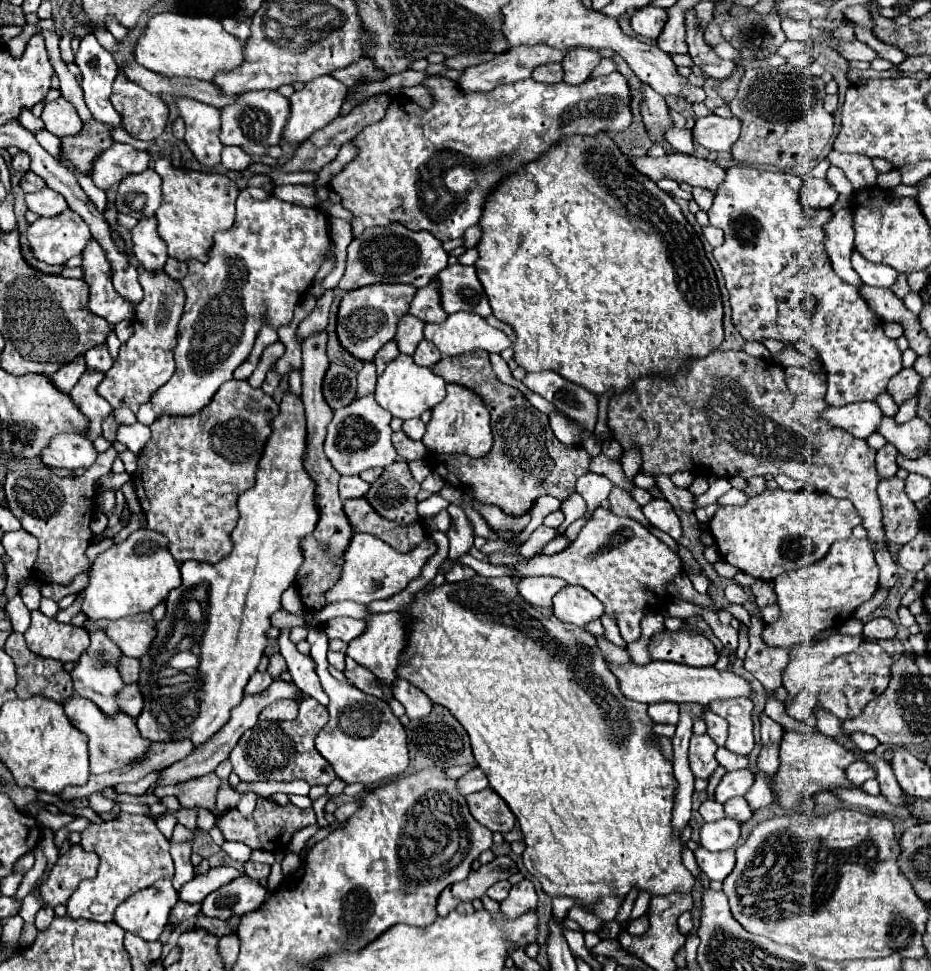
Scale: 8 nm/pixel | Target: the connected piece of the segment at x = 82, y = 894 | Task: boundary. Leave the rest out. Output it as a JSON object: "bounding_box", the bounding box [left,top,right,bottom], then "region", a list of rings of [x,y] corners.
{"bounding_box":[68,813,174,923],"region":[[[120,813],[112,821],[92,823],[82,831],[80,845],[86,851],[94,851],[100,855],[98,875],[94,879],[86,879],[78,885],[78,889],[68,899],[68,915],[72,919],[94,919],[108,923],[114,917],[116,907],[134,895],[136,891],[150,887],[160,877],[172,877],[174,865],[170,857],[170,841],[158,831],[156,821],[148,815],[130,815]]]}

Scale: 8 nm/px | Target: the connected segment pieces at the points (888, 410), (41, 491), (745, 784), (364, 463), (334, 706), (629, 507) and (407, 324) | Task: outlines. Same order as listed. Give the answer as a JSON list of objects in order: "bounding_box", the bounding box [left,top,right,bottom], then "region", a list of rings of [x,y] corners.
[{"bounding_box":[876,393,898,415],"region":[[[880,393],[880,395],[876,397],[876,403],[880,405],[880,409],[882,409],[884,415],[896,415],[896,411],[898,411],[896,401],[894,401],[888,393]]]},{"bounding_box":[4,447,137,585],"region":[[[110,447],[106,453],[98,457],[98,463],[94,463],[94,467],[76,477],[58,477],[48,467],[34,471],[34,475],[30,475],[30,469],[10,471],[6,475],[4,489],[6,489],[8,509],[20,519],[22,527],[40,541],[34,575],[42,583],[70,585],[76,575],[80,575],[90,567],[90,561],[86,557],[86,547],[94,539],[90,523],[96,515],[96,489],[98,489],[96,481],[110,473],[116,457],[127,463],[127,472],[130,475],[136,472],[137,455],[130,450],[119,453],[114,447]]]},{"bounding_box":[714,769,754,803],"region":[[[736,769],[736,771],[728,771],[720,785],[716,787],[716,793],[714,793],[714,799],[718,803],[726,803],[728,799],[732,797],[738,797],[738,795],[746,795],[748,789],[754,785],[754,773],[750,769]]]},{"bounding_box":[324,393,398,475],"region":[[[374,393],[356,399],[344,409],[336,409],[324,441],[324,453],[330,459],[332,467],[340,475],[360,475],[364,469],[388,467],[390,463],[394,463],[398,455],[390,439],[392,437],[390,419],[392,415],[376,403]]]},{"bounding_box":[308,627,410,785],"region":[[[308,627],[308,639],[312,647],[310,655],[316,661],[316,673],[320,677],[320,683],[324,691],[330,697],[330,721],[328,725],[322,727],[322,731],[316,737],[316,749],[320,755],[332,765],[334,773],[344,781],[344,783],[364,783],[372,785],[384,779],[398,777],[400,773],[406,771],[410,765],[408,757],[408,747],[406,747],[406,731],[402,723],[394,717],[392,709],[384,699],[370,697],[360,689],[354,689],[350,685],[344,685],[336,681],[328,667],[328,637],[322,627]]]},{"bounding_box":[608,489,650,529],"region":[[[612,489],[610,495],[608,495],[608,501],[610,501],[610,511],[616,513],[616,515],[624,515],[624,517],[632,517],[636,519],[638,523],[642,523],[646,529],[650,529],[650,521],[644,517],[642,513],[642,507],[630,497],[628,491],[624,489]]]},{"bounding_box":[396,315,424,355],"region":[[[404,315],[398,323],[398,333],[396,333],[396,341],[400,347],[400,353],[404,355],[412,355],[418,347],[418,343],[424,339],[424,321],[420,321],[414,315]]]}]

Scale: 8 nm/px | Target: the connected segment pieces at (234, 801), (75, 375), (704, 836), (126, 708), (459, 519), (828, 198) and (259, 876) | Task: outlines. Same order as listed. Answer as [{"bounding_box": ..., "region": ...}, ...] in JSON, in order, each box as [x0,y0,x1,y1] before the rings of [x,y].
[{"bounding_box":[216,779,242,815],"region":[[[220,779],[222,783],[220,783],[220,787],[218,787],[218,795],[216,795],[216,815],[222,815],[222,813],[226,813],[226,811],[230,811],[230,809],[236,809],[236,805],[238,805],[238,801],[242,799],[242,791],[238,791],[238,789],[234,789],[230,783],[228,783],[228,779]]]},{"bounding_box":[52,355,86,391],"region":[[[78,355],[74,361],[66,363],[60,371],[56,371],[56,373],[52,375],[52,383],[54,383],[60,391],[70,391],[84,371],[86,371],[84,355]]]},{"bounding_box":[700,819,740,851],"region":[[[720,819],[704,823],[700,829],[700,845],[708,851],[726,851],[740,837],[740,823],[734,819]]]},{"bounding_box":[116,683,142,719],"region":[[[136,683],[124,685],[124,689],[116,693],[116,703],[124,713],[128,713],[130,717],[136,719],[142,711],[142,695],[138,691],[138,685]]]},{"bounding_box":[446,505,474,559],"region":[[[450,505],[446,511],[452,517],[452,527],[446,533],[449,539],[448,557],[458,559],[461,554],[469,553],[470,549],[472,549],[474,533],[472,533],[470,521],[466,519],[466,515],[464,515],[464,511],[460,507]]]},{"bounding_box":[800,177,838,211],"region":[[[810,177],[802,185],[802,193],[800,193],[800,201],[806,207],[806,211],[816,211],[818,207],[832,207],[836,197],[838,193],[832,189],[832,185],[826,179],[818,179],[818,177]]]},{"bounding_box":[244,863,270,881],"region":[[[244,863],[244,873],[250,877],[250,879],[256,879],[256,881],[262,881],[262,879],[268,879],[270,875],[270,865],[262,865],[262,863]]]}]

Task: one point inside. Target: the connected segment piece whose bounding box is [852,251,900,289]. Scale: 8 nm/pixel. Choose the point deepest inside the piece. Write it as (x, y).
(875, 274)

